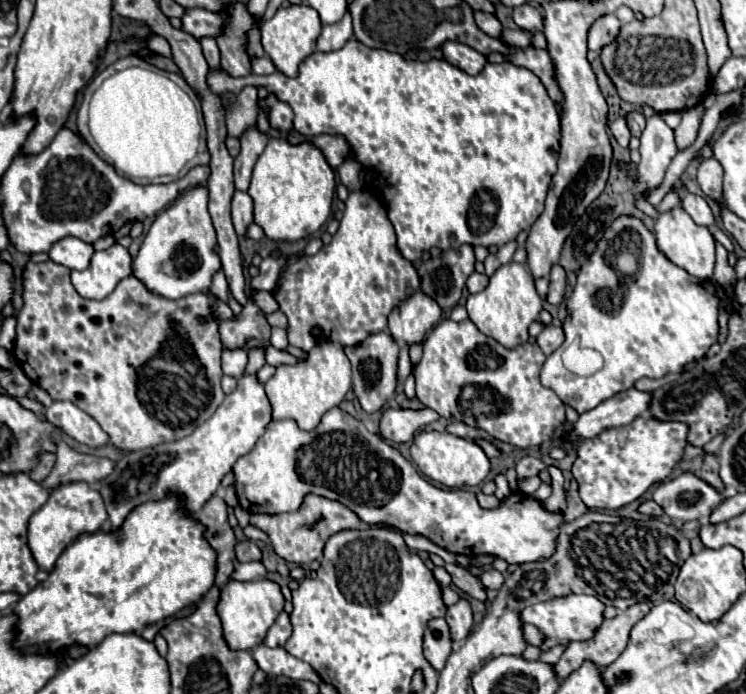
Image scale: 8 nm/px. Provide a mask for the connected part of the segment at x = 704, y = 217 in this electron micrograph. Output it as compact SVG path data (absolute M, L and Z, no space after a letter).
M686 193L686 195L682 197L682 209L684 209L698 225L714 225L712 209L708 207L708 203L706 203L704 197Z

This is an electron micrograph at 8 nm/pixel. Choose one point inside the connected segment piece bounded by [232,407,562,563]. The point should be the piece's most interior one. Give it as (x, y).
(340, 459)

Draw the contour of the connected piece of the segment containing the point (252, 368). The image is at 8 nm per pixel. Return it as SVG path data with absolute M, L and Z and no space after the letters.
M260 348L248 351L248 363L244 374L254 374L258 369L262 368L266 363L264 350Z

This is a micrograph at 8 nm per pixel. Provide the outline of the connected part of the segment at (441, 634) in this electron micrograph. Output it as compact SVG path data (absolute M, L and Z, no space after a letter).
M432 619L424 633L424 657L426 661L440 671L452 653L452 637L446 619Z

